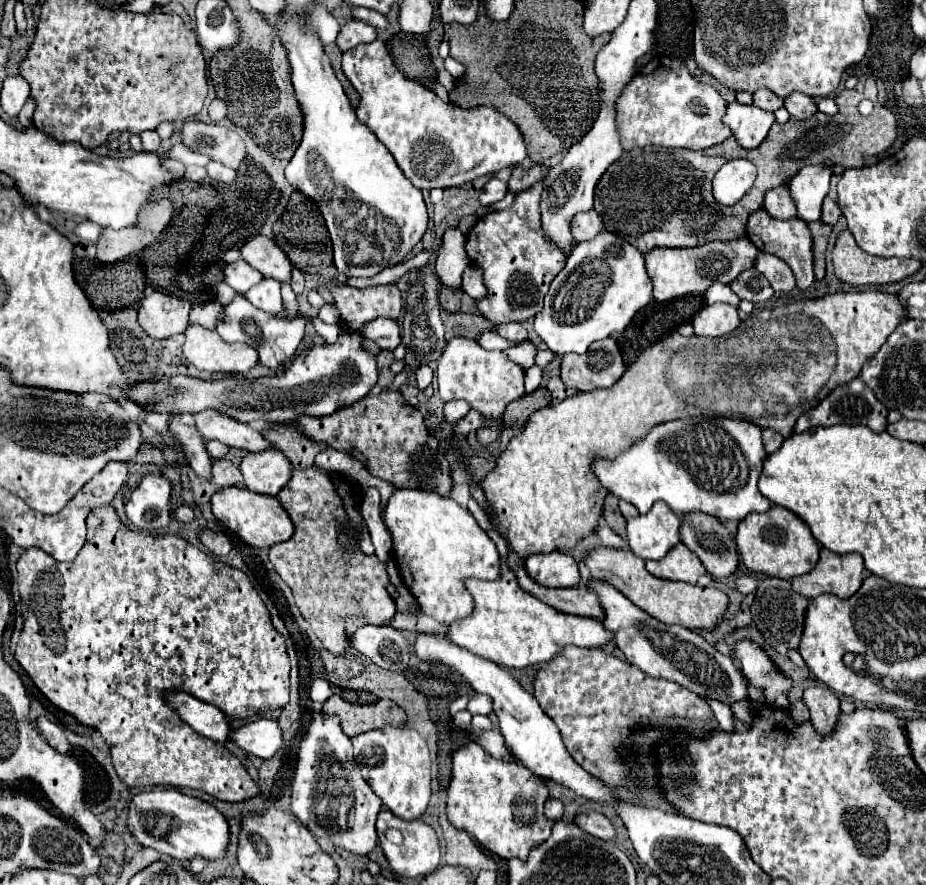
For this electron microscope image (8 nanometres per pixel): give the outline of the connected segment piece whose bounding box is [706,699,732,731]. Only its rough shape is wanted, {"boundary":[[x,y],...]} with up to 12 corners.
{"boundary":[[706,699],[720,727],[732,727],[732,711],[722,701]]}

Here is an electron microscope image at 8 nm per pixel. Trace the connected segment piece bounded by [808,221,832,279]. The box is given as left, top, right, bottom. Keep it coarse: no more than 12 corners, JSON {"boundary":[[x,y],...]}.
{"boundary":[[808,223],[814,239],[816,279],[824,277],[824,253],[832,227]]}

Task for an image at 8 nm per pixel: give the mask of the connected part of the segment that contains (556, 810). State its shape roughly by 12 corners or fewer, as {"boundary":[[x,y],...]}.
{"boundary":[[548,799],[544,815],[552,821],[562,819],[562,801]]}

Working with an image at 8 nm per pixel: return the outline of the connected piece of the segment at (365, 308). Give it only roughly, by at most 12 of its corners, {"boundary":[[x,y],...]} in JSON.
{"boundary":[[396,285],[330,291],[348,331],[376,317],[398,319]]}

